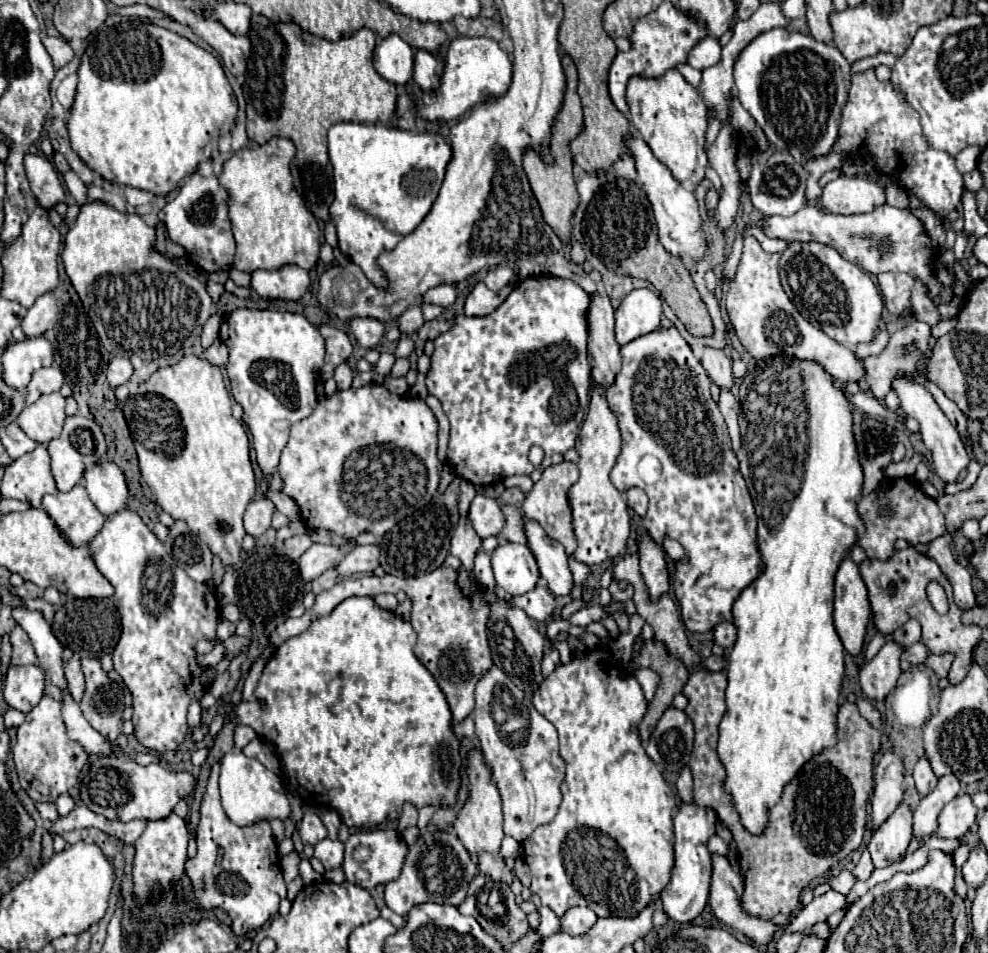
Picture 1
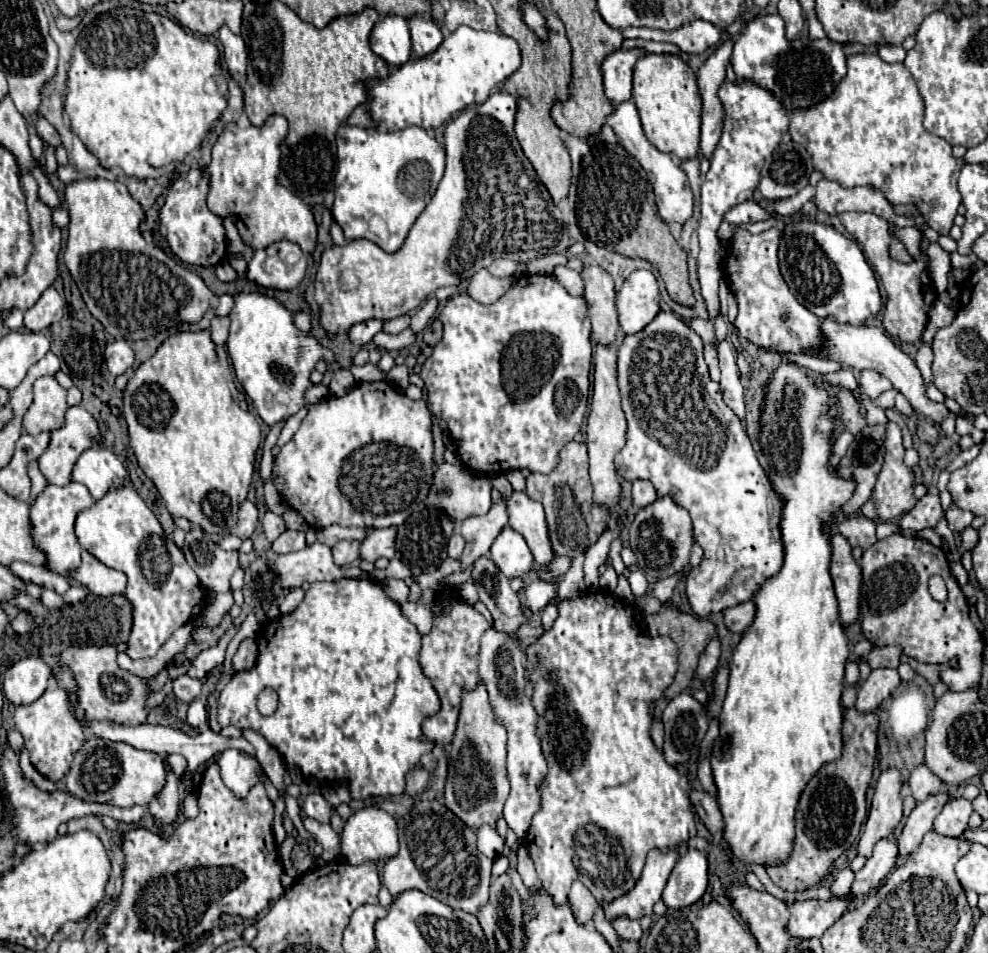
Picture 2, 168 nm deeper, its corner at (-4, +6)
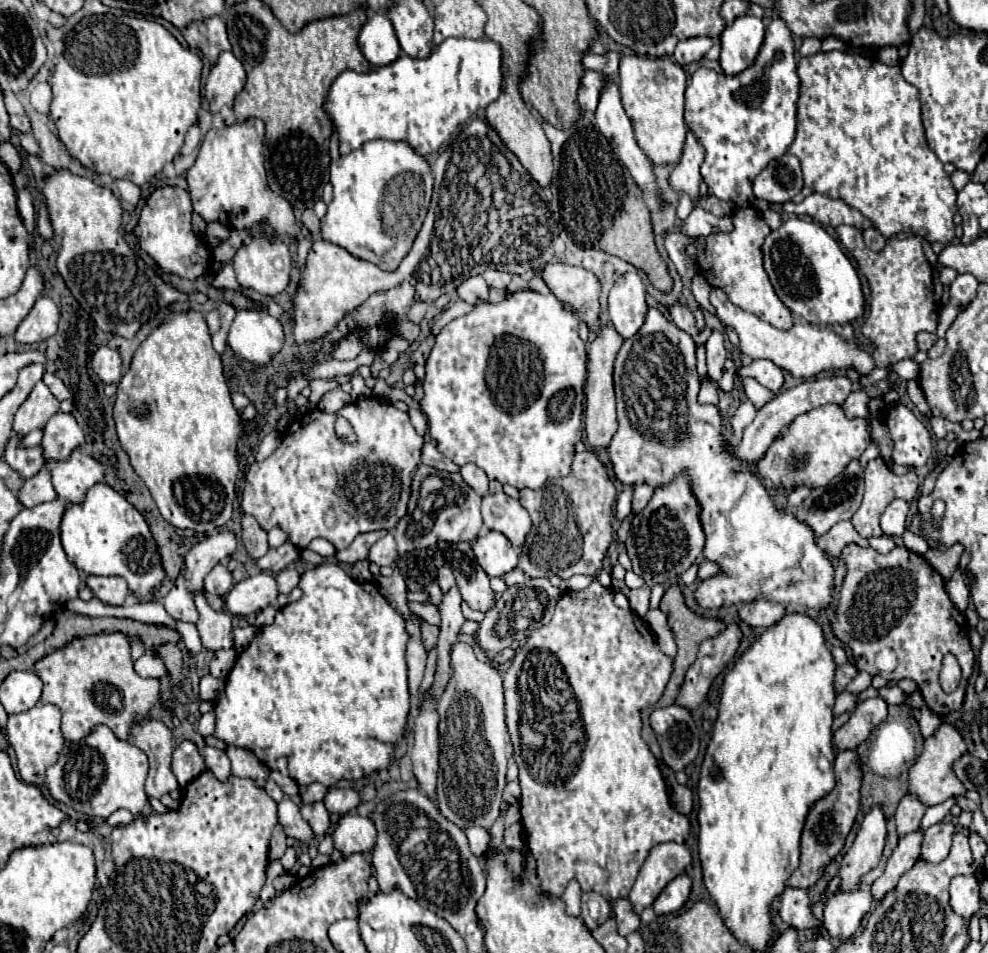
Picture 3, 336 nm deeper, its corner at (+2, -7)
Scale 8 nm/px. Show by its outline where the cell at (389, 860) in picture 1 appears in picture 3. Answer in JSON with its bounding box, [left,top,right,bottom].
[332,813,376,857]

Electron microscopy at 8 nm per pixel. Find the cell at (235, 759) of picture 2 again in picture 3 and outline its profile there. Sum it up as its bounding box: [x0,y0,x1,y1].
[202,747,232,781]

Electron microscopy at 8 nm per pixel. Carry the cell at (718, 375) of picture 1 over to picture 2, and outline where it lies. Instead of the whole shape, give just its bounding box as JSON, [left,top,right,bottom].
[688,318,718,344]

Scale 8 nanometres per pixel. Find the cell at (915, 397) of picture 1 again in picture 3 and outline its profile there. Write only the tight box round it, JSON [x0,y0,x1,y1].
[710,289,876,377]

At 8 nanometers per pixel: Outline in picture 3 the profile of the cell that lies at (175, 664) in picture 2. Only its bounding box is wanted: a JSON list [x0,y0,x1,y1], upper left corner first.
[134,653,168,679]

